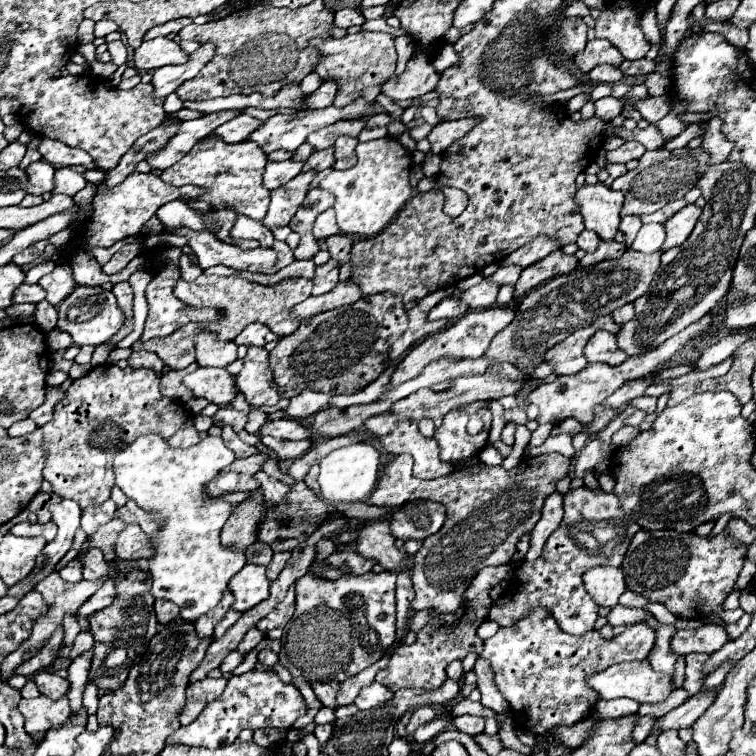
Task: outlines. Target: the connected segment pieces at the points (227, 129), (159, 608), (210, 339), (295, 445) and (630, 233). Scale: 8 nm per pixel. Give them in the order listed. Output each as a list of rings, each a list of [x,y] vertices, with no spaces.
[[[240,114],[240,116],[236,116],[234,120],[226,122],[224,126],[216,128],[216,130],[212,132],[212,136],[218,136],[218,138],[222,138],[224,142],[234,144],[234,142],[246,140],[248,134],[252,134],[260,124],[262,124],[260,120],[256,120],[256,118],[248,116],[248,114]]]
[[[156,600],[154,610],[156,610],[156,616],[158,616],[160,624],[166,624],[166,622],[174,620],[180,614],[180,608],[170,600]]]
[[[202,330],[194,336],[196,348],[196,362],[200,366],[218,366],[226,368],[230,362],[236,360],[236,344],[232,340],[224,342],[210,330]]]
[[[262,436],[262,442],[266,446],[270,446],[280,460],[296,460],[300,456],[304,456],[304,452],[308,452],[308,448],[312,448],[310,440],[300,440],[300,442],[292,442],[292,440],[280,440],[280,438],[272,438],[272,436]]]
[[[626,216],[626,218],[622,218],[622,222],[620,222],[620,232],[626,236],[626,242],[624,242],[626,248],[632,246],[632,242],[634,242],[640,226],[642,226],[642,222],[640,222],[638,216]]]

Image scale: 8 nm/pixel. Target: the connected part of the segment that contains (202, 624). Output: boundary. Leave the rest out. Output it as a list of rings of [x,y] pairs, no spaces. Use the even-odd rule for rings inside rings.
[[[226,592],[226,594],[224,594],[224,600],[222,600],[216,608],[212,608],[212,612],[208,612],[208,614],[200,616],[200,620],[196,620],[194,626],[196,626],[196,634],[198,634],[200,640],[214,638],[214,628],[216,628],[216,624],[226,616],[226,612],[230,610],[232,604],[234,604],[234,596],[232,596],[230,592]]]

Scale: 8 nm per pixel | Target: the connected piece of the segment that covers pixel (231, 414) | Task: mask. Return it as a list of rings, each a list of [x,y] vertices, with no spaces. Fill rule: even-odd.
[[[228,406],[228,408],[220,408],[212,416],[212,422],[214,422],[214,426],[220,426],[220,428],[232,426],[234,432],[240,432],[244,428],[244,424],[246,424],[246,416],[242,412],[238,412],[238,410],[234,410],[234,408]]]

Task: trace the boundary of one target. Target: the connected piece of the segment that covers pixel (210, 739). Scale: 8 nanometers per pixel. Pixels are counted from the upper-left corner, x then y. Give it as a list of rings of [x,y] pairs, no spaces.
[[[250,670],[242,676],[232,676],[226,684],[226,690],[220,694],[220,698],[210,702],[192,724],[180,726],[172,736],[168,736],[166,744],[220,748],[224,744],[232,744],[244,728],[288,730],[306,712],[308,706],[296,686],[284,684],[272,670],[264,670],[264,672]]]

